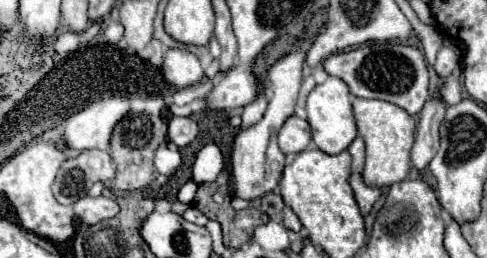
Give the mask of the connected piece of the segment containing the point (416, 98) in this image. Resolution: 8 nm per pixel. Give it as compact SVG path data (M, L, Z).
M372 43L372 45L364 45L358 47L354 51L346 51L346 53L338 53L338 55L330 55L324 59L324 69L328 75L332 77L340 77L352 95L356 97L364 97L364 99L384 99L390 101L402 109L406 109L410 115L418 115L424 107L424 103L428 101L428 67L426 67L426 59L424 55L416 49L416 47L406 47L406 45L396 45L396 43Z

